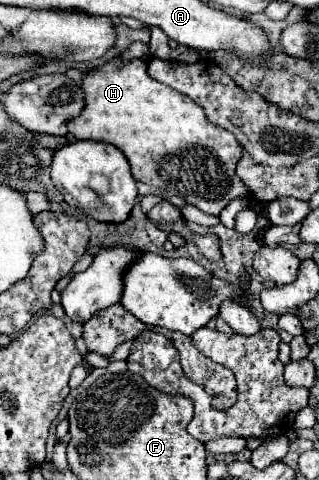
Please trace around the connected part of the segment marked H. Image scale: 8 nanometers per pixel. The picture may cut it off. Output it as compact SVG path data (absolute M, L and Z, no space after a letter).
M142 58L128 64L110 60L84 78L82 90L86 94L86 108L82 116L68 124L70 136L76 140L100 140L118 146L126 154L136 180L160 190L160 160L186 160L186 166L194 172L178 172L172 186L176 186L178 196L188 204L218 216L228 202L236 198L250 200L250 190L236 176L236 164L242 156L242 144L236 136L212 124L204 110L188 96L150 80Z

